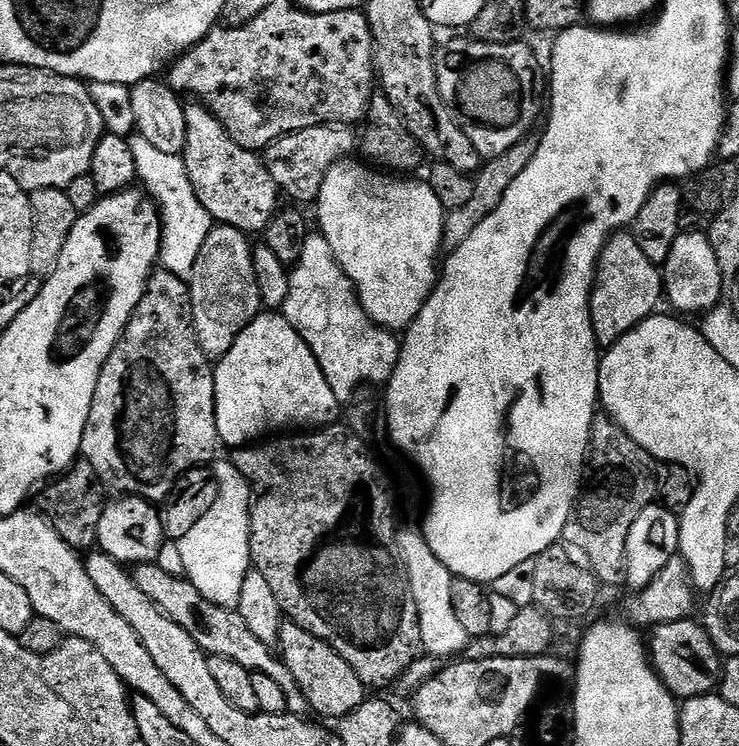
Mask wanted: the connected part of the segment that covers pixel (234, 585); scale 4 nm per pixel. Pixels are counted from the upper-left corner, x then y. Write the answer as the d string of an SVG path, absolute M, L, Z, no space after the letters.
M217 459L211 465L218 482L218 498L210 510L179 540L182 550L184 576L210 602L223 608L236 608L241 597L242 584L252 568L250 534L252 533L252 509L254 507L248 479L232 465L231 459Z

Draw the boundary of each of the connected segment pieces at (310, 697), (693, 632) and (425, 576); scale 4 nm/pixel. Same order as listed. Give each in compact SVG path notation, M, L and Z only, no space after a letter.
M284 622L281 626L278 652L290 674L294 674L294 682L298 682L309 709L313 713L317 712L317 717L325 716L320 718L325 721L332 720L328 722L338 722L346 714L350 714L350 710L358 710L358 706L362 706L366 699L366 689L358 674L354 674L350 662L346 662L346 658L342 658L338 650L322 642L322 638L310 634L310 630L302 630L302 626Z
M689 618L657 624L651 629L652 637L649 635L646 640L648 655L661 682L681 701L715 693L720 682L721 654L714 642L710 642L710 634L706 634L703 623L694 621Z
M401 531L399 538L404 565L410 577L410 586L414 590L414 602L418 606L420 643L423 651L437 658L459 657L468 647L470 637L454 614L453 599L450 598L451 584L454 579L452 571L440 561L438 554L434 554L434 550L430 550L423 531Z

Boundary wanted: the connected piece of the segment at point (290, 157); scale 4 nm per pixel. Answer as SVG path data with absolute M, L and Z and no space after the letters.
M319 124L306 130L298 130L278 138L273 144L263 149L262 159L266 170L270 170L270 178L280 188L289 201L297 205L315 205L320 198L322 182L338 161L351 157L358 148L358 132L350 124Z

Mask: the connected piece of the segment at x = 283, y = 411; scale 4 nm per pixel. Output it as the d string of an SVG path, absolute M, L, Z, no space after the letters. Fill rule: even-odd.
M261 314L238 334L234 346L225 356L219 357L214 368L216 374L216 425L220 435L220 444L229 449L243 448L269 434L280 434L285 430L315 430L327 428L337 423L342 416L342 405L334 398L318 358L306 346L306 342L290 326L282 314Z

